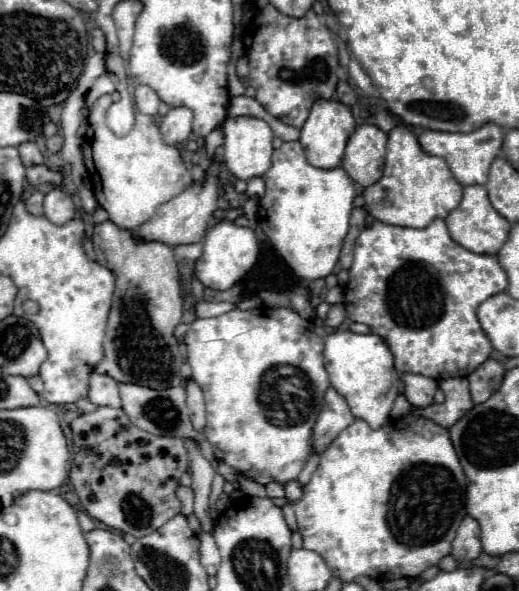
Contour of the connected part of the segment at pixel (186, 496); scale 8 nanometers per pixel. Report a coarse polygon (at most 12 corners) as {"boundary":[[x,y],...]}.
{"boundary":[[178,487],[182,513],[190,515],[194,493],[190,487]]}

